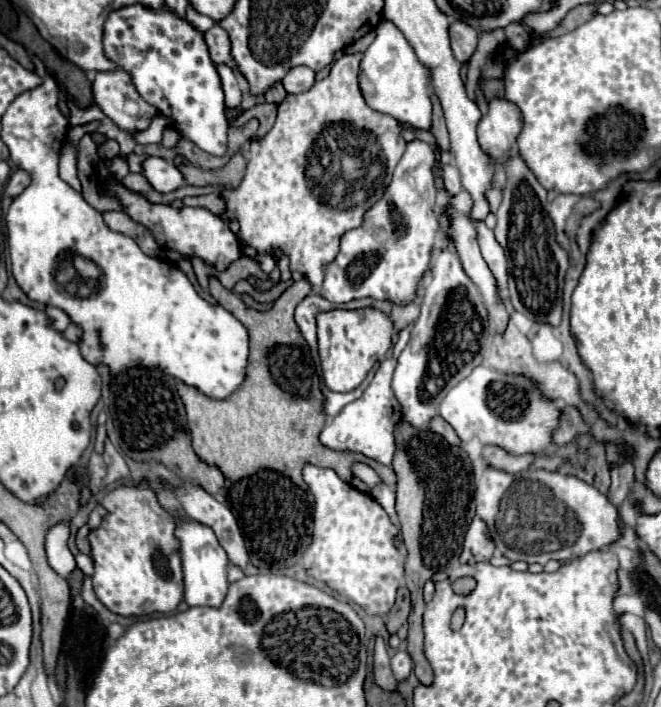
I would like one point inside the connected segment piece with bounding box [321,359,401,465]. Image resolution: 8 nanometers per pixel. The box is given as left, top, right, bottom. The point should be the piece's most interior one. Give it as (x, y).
(366, 426)

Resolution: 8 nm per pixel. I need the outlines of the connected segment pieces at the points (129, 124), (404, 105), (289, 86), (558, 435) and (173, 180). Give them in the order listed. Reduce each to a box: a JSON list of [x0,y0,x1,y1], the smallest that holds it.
[[93,71,157,133],[359,21,431,131],[281,67,315,93],[553,407,587,445],[143,157,183,193]]

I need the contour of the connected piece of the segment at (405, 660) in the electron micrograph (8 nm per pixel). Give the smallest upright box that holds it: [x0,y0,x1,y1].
[391,651,413,681]

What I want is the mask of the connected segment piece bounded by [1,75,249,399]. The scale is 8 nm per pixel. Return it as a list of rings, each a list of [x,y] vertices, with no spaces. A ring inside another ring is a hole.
[[[47,75],[43,85],[21,93],[3,115],[1,137],[11,151],[11,161],[31,175],[31,183],[13,199],[7,211],[9,257],[15,281],[29,299],[63,309],[71,321],[83,327],[79,347],[89,363],[105,363],[113,375],[133,365],[159,367],[213,399],[227,399],[245,379],[249,353],[247,329],[221,305],[211,305],[201,299],[175,263],[149,257],[131,237],[111,231],[103,215],[59,177],[57,157],[67,139],[69,121],[59,111],[57,101],[57,81],[53,75]]]

